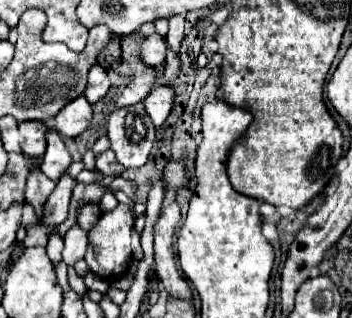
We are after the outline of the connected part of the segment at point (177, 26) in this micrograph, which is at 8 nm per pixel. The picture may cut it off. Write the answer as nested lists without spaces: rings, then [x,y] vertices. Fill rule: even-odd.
[[[171,16],[169,18],[169,34],[167,34],[167,42],[171,44],[171,48],[175,52],[179,52],[181,40],[183,40],[183,26],[185,26],[185,16]]]

